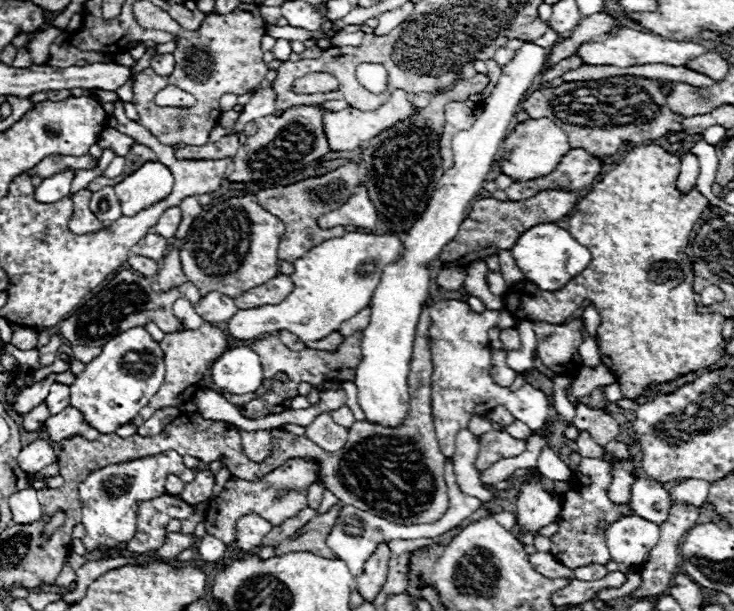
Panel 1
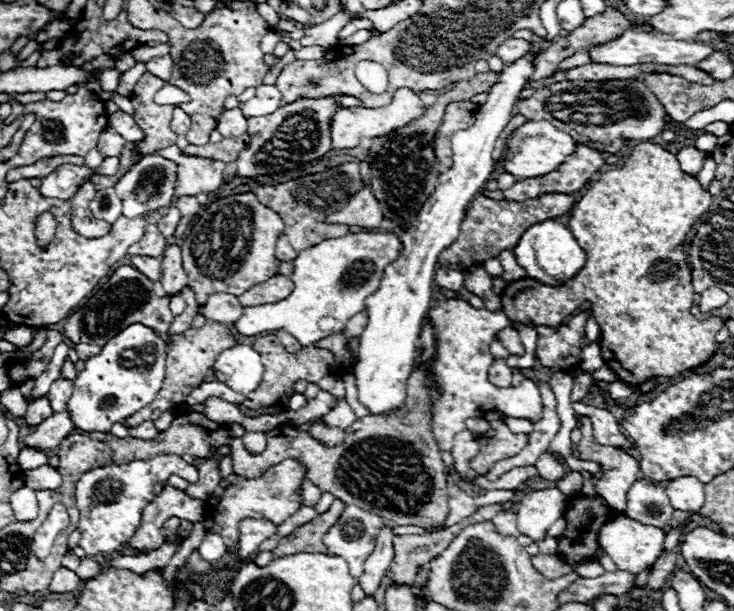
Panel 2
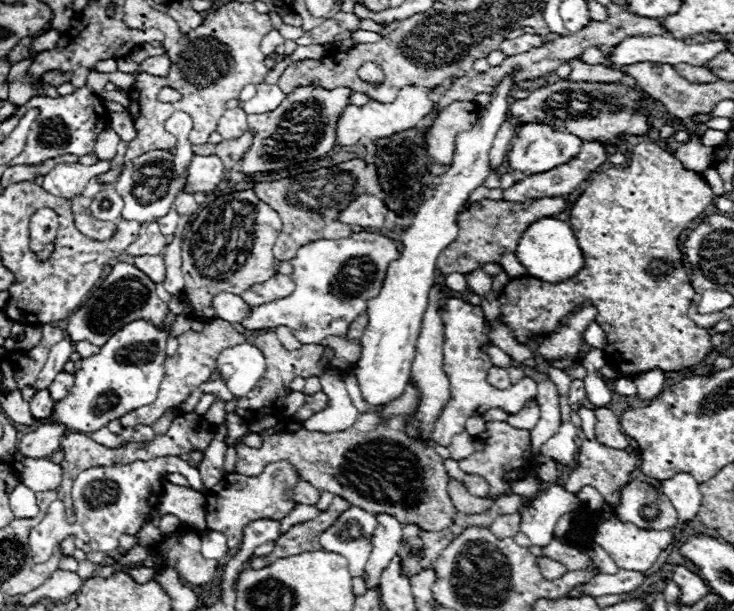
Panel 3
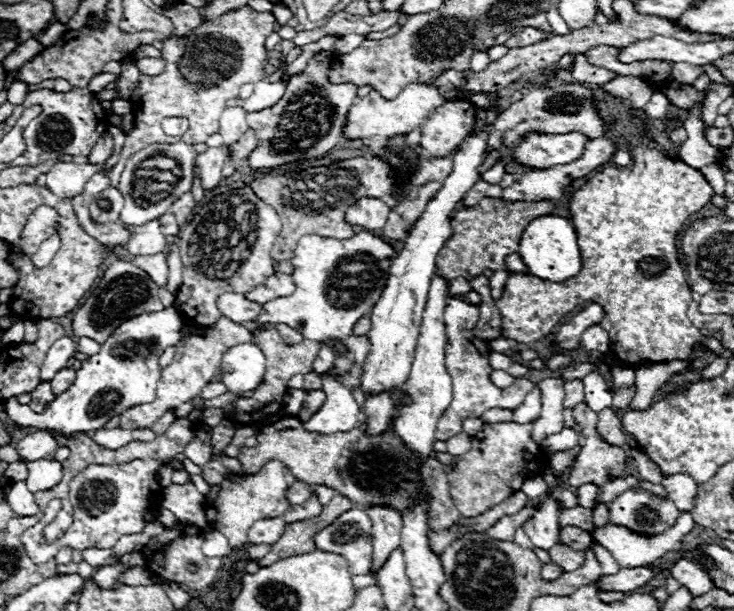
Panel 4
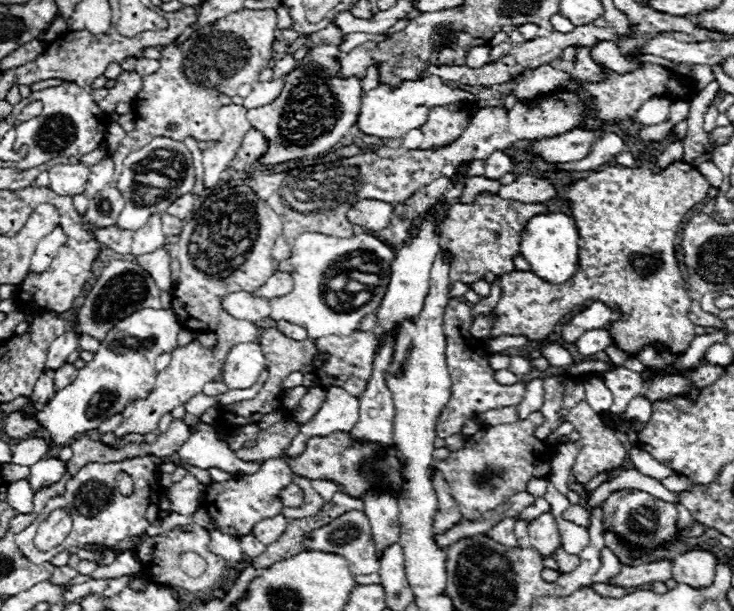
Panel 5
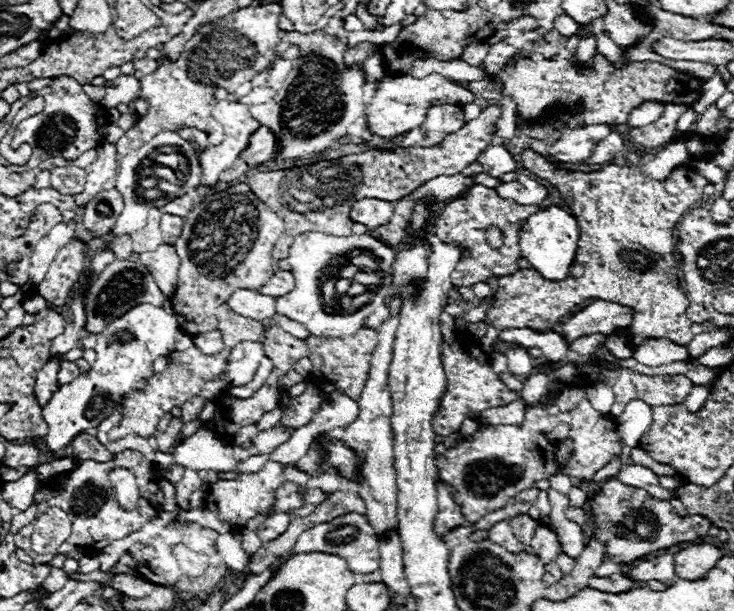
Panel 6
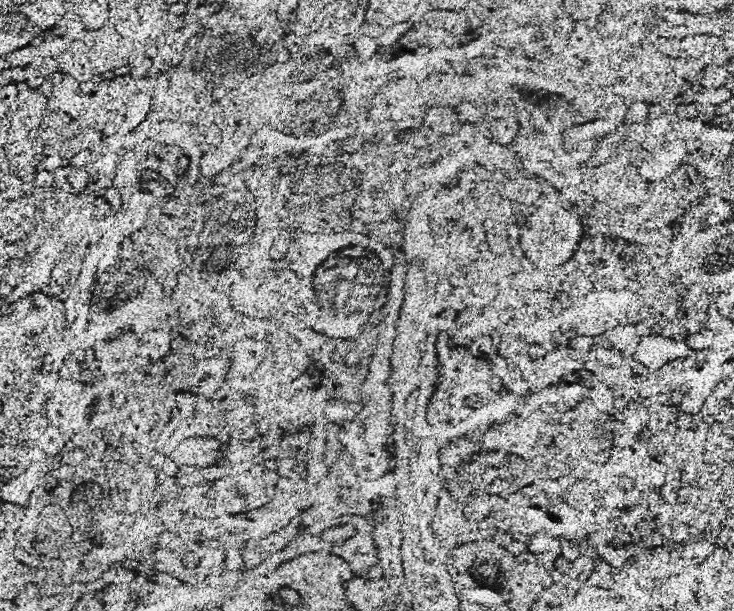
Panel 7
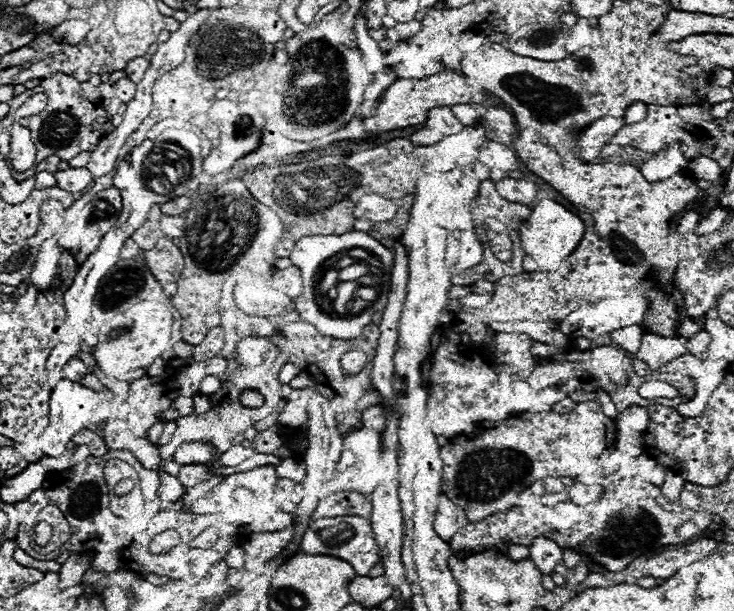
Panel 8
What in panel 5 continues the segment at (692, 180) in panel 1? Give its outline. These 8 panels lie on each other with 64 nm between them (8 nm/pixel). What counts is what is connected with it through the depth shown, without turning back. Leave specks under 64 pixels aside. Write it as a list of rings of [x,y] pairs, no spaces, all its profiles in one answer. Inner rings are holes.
[[[718,82],[708,84],[704,90],[700,90],[692,102],[690,102],[690,114],[686,118],[688,122],[688,132],[686,138],[682,140],[684,144],[684,162],[692,166],[700,166],[702,162],[712,160],[712,144],[708,142],[708,134],[704,132],[704,112],[708,104],[712,102],[712,96],[718,92]]]

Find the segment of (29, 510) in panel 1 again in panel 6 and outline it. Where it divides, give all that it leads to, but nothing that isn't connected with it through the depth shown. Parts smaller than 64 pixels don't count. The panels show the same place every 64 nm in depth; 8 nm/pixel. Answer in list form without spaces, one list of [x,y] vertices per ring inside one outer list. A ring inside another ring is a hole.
[[[30,470],[26,472],[22,478],[14,480],[14,482],[6,482],[2,486],[2,494],[4,494],[4,500],[20,510],[26,510],[32,502],[34,502],[34,496],[36,496],[36,490],[42,486],[42,482],[38,480],[36,472]]]

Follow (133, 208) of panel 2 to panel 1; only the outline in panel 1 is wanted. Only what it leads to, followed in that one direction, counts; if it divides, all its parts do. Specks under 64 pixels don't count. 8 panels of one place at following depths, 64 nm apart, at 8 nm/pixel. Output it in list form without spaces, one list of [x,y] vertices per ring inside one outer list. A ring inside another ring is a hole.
[[[146,162],[134,174],[114,186],[124,216],[136,216],[140,210],[164,200],[172,192],[174,178],[160,162]]]

